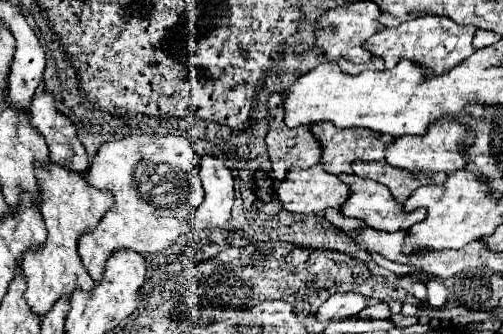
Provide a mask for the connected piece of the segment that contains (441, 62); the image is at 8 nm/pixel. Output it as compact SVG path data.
M425 16L425 18L407 20L397 28L385 28L373 34L363 42L363 48L369 50L373 56L383 58L385 68L393 68L399 60L411 60L433 74L443 74L475 52L471 44L473 34L475 34L475 26L459 26L443 16Z

